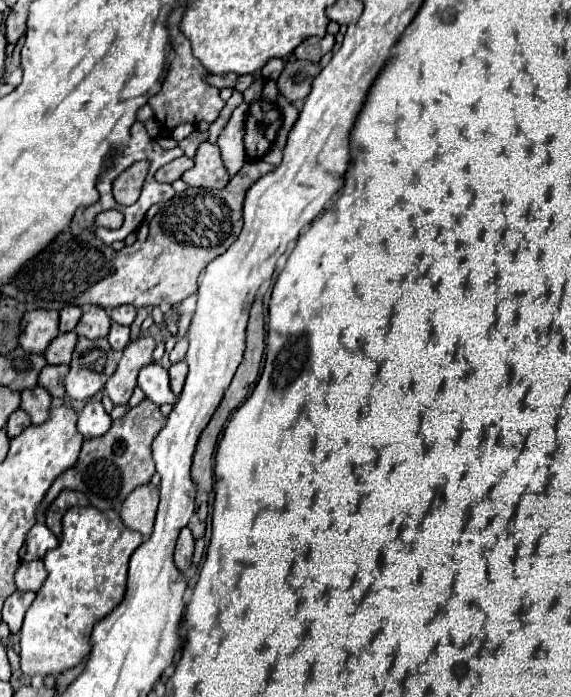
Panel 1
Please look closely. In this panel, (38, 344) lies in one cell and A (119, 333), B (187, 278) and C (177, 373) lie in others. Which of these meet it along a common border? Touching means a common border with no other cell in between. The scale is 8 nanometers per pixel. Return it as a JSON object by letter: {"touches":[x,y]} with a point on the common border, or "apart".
{"A":"apart","B":{"touches":[44,308]},"C":"apart"}

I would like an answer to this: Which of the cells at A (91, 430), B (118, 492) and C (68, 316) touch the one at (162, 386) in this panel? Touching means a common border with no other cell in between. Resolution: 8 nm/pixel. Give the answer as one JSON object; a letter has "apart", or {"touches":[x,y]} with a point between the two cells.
{"A":"apart","B":{"touches":[153,402]},"C":"apart"}

